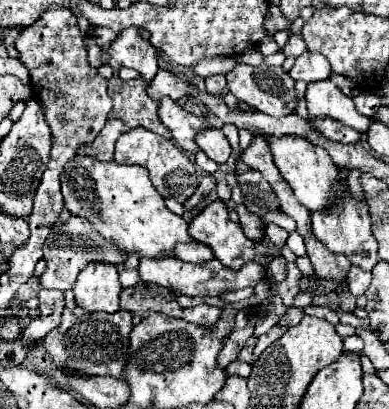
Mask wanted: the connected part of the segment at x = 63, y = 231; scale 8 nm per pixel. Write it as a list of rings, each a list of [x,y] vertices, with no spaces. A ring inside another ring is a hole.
[[[71,215],[59,227],[55,227],[55,225],[51,227],[49,237],[45,239],[43,253],[45,253],[43,257],[47,261],[47,269],[39,277],[41,289],[61,289],[61,291],[73,289],[73,283],[75,283],[79,271],[83,271],[89,263],[121,265],[127,259],[125,251],[121,251],[111,239],[97,235],[97,231],[91,227],[91,223],[85,217],[77,217],[77,215]]]

